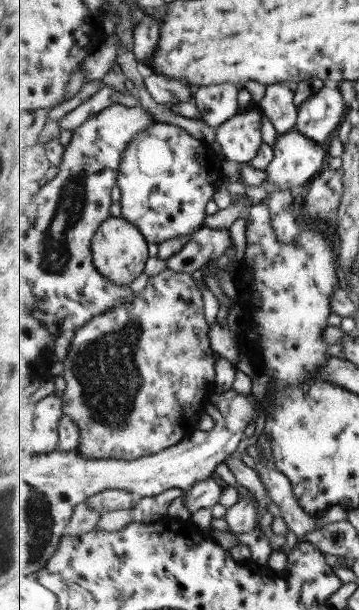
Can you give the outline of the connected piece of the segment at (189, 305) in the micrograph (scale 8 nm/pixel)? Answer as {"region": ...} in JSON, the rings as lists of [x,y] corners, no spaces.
{"region":[[[167,269],[149,278],[145,291],[134,295],[131,304],[117,305],[117,307],[105,311],[101,315],[92,317],[85,325],[82,325],[75,333],[69,346],[67,357],[64,362],[63,378],[66,382],[66,389],[63,392],[64,415],[72,417],[72,420],[79,426],[81,439],[77,453],[88,459],[111,458],[115,460],[132,461],[146,456],[159,454],[161,451],[177,446],[179,441],[184,441],[187,437],[187,427],[185,425],[195,425],[202,419],[199,409],[203,409],[207,395],[214,391],[216,374],[216,357],[212,348],[210,331],[212,326],[205,321],[205,311],[203,311],[203,295],[201,288],[197,285],[196,274],[178,272]]]}

